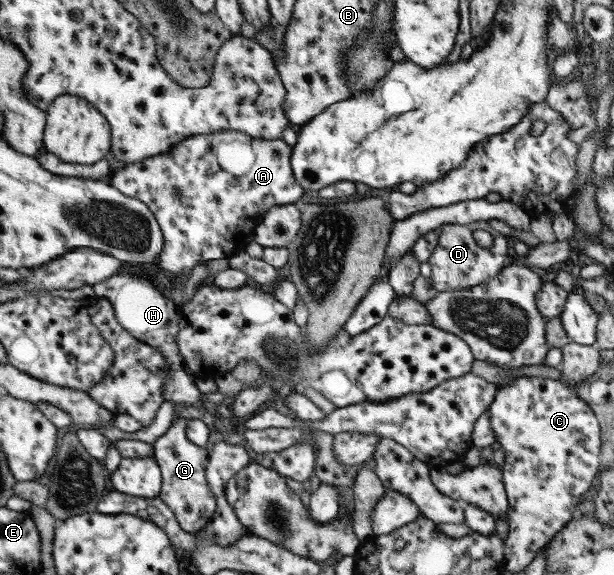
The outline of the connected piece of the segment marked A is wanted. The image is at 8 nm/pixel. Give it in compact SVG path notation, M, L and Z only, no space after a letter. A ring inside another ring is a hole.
M229 130L188 137L167 153L130 163L109 177L109 183L127 197L142 201L154 213L164 244L156 263L165 271L179 275L200 263L229 258L244 250L254 237L258 221L274 205L295 204L304 189L298 184L290 164L292 148L284 140L252 138ZM175 189L181 193L175 195Z

